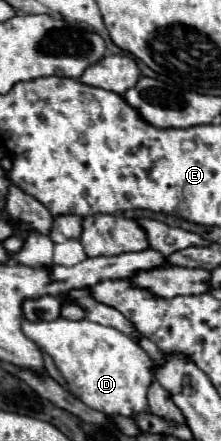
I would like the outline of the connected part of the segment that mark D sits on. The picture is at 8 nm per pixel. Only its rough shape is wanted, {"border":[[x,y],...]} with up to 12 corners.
{"border":[[24,321],[70,391],[106,415],[148,411],[154,363],[92,321]]}

